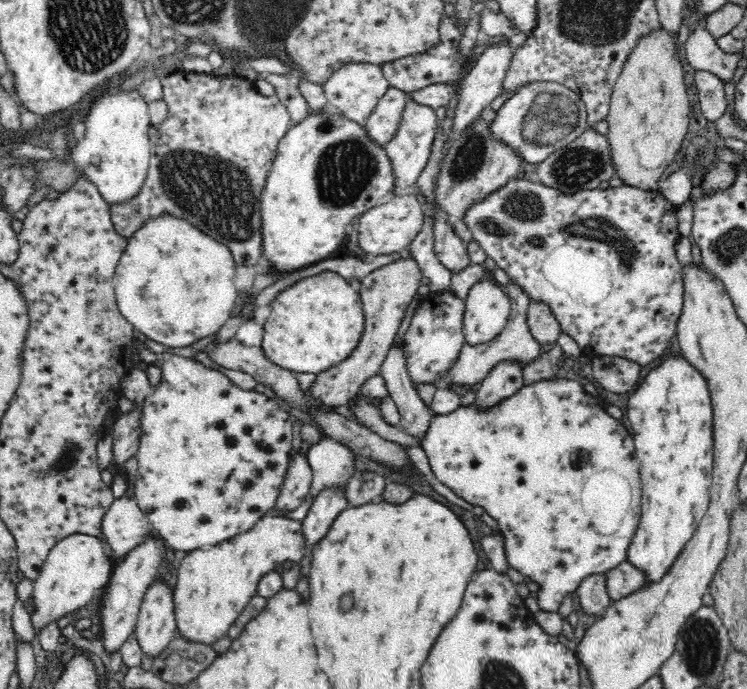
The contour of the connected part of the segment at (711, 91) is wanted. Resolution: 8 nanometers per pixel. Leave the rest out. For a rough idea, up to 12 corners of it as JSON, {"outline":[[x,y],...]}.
{"outline":[[713,72],[694,78],[704,118],[713,123],[728,108],[725,84]]}

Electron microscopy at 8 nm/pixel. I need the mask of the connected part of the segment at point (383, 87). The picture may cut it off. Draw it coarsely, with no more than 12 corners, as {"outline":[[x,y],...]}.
{"outline":[[346,64],[322,86],[328,106],[362,127],[388,88],[381,67]]}

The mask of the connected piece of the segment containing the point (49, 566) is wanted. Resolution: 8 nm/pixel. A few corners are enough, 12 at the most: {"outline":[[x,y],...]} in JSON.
{"outline":[[71,535],[33,582],[31,621],[86,607],[116,561],[102,539]]}

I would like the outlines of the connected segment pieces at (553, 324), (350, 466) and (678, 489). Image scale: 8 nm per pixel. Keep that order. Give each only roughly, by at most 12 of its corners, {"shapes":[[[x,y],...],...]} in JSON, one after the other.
{"shapes":[[[529,304],[527,324],[541,345],[556,342],[562,332],[551,308]],[[322,437],[306,455],[313,475],[304,502],[292,512],[264,515],[302,522],[324,488],[345,489],[357,470],[353,450]],[[682,355],[628,398],[627,562],[659,581],[709,507],[713,408]]]}

